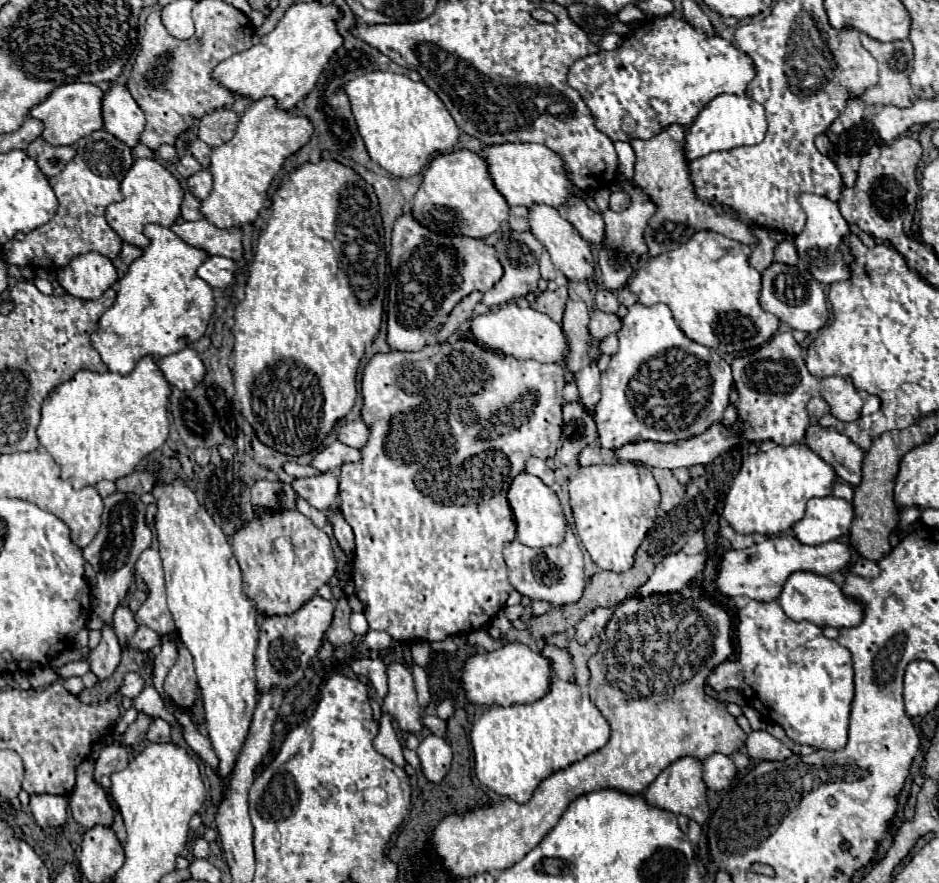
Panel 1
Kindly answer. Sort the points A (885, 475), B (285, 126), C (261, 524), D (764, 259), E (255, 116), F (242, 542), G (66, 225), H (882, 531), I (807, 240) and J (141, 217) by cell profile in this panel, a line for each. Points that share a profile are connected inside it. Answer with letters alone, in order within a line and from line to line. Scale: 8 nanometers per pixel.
A H
B E
C F
D
G
I
J

